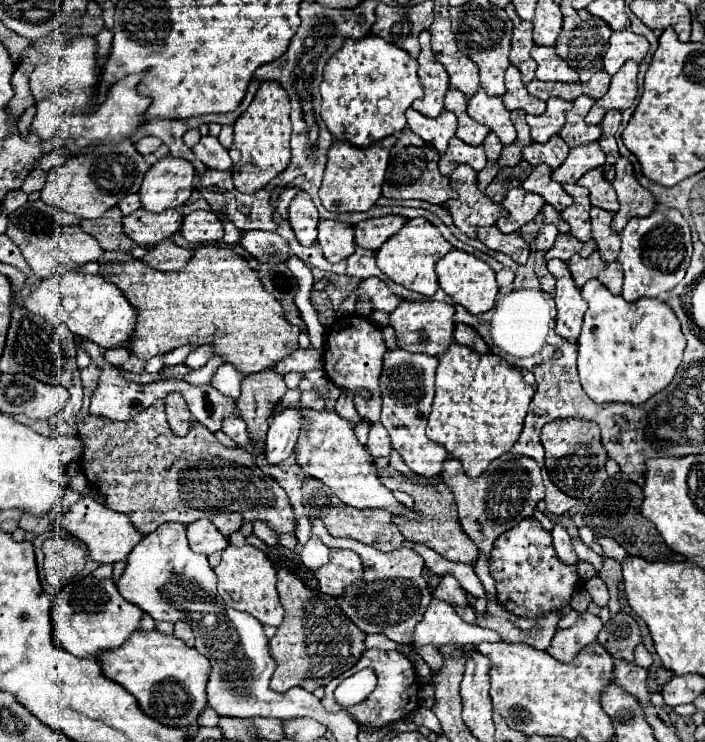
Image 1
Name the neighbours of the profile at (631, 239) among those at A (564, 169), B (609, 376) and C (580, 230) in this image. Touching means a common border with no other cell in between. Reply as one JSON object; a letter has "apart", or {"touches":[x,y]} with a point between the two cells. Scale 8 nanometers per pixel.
{"A":"apart","B":{"touches":[637,299]},"C":"apart"}

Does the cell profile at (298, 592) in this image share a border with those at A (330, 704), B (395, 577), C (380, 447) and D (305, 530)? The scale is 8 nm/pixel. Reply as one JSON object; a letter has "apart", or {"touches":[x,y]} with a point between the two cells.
{"A":{"touches":[332,679]},"B":{"touches":[349,617]},"C":"apart","D":"apart"}

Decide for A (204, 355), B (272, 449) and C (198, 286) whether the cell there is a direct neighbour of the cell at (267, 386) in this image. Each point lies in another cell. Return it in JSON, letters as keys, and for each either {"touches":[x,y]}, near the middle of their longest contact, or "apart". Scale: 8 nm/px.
{"A":"apart","B":{"touches":[267,430]},"C":{"touches":[259,371]}}

